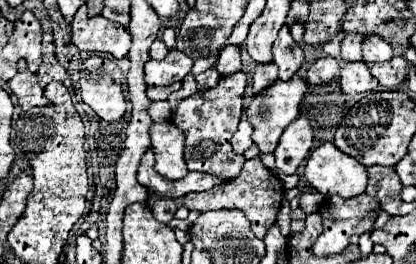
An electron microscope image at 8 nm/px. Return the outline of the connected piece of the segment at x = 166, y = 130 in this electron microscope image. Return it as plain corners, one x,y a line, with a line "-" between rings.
171,121
155,123
151,127
151,141
153,141
155,159
157,159
155,163
157,173
161,173
171,181
177,181
185,173
189,173
183,159
185,133
181,129
177,129

